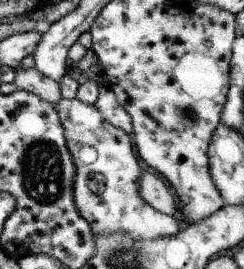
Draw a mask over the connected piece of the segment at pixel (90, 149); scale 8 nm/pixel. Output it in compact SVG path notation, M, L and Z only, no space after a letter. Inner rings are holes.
M61 98L54 107L64 131L66 148L72 155L72 161L74 161L74 168L76 169L74 181L72 181L72 201L74 201L74 207L78 209L78 215L82 215L82 219L88 223L90 233L96 235L96 233L124 231L126 235L130 235L133 239L155 239L175 235L180 229L176 219L152 209L140 196L138 179L140 179L142 170L138 165L138 158L134 157L134 151L132 151L132 145L130 144L131 138L123 133L122 129L116 129L116 127L104 121L94 104L82 103L76 98ZM90 179L100 181L96 191L90 191L90 187L88 187Z

